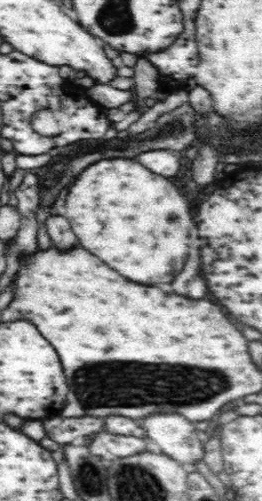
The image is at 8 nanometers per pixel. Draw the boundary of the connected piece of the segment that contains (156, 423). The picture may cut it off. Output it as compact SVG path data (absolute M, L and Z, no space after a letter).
M155 413L153 417L137 419L143 435L157 450L179 463L196 463L204 459L203 435L182 413Z

